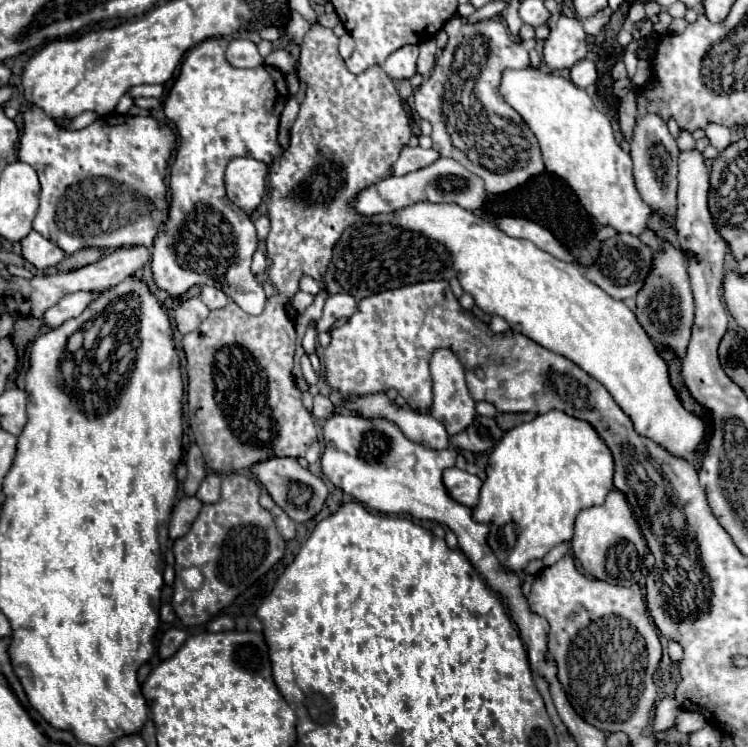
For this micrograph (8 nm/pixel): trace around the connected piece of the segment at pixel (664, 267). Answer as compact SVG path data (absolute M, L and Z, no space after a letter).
M667 241L663 243L663 249L665 249L663 253L655 255L653 271L649 273L641 293L637 295L635 315L657 345L675 349L677 355L683 359L691 335L691 325L693 325L693 295L691 295L687 267L681 251L669 245Z

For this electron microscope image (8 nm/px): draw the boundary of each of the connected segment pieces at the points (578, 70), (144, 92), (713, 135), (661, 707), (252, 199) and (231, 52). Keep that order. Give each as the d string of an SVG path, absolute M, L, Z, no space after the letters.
M583 59L571 67L571 81L577 87L589 87L597 81L597 63L591 59Z
M137 85L129 91L131 97L161 97L163 87L161 85Z
M709 123L709 125L705 127L705 133L707 133L711 145L713 145L715 149L719 149L719 151L723 151L723 149L731 143L731 131L729 131L727 127L723 127L723 125Z
M661 699L655 707L655 719L653 719L655 731L665 731L665 729L673 727L679 711L681 711L681 707L677 705L675 699Z
M237 157L227 165L225 187L227 197L245 213L251 213L263 199L267 189L267 165L251 157Z
M233 39L227 49L227 61L233 67L257 67L265 59L259 55L257 45L249 39Z

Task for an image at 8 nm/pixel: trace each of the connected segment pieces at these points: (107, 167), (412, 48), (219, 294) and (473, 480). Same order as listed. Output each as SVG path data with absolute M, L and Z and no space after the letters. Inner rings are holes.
M31 109L23 115L23 137L19 139L19 159L31 165L41 183L41 205L33 219L33 229L45 239L53 241L67 255L83 249L121 249L135 245L153 245L153 237L167 217L165 199L165 169L171 149L175 147L175 133L169 127L159 127L153 117L105 115L81 131L67 133L57 127L41 109ZM137 135L155 135L155 143L139 143L135 139L151 139Z
M405 45L399 51L391 53L381 67L391 79L411 79L417 73L415 67L417 55L419 55L417 45Z
M203 285L203 287L201 287L199 299L201 299L203 303L207 303L209 309L221 309L221 307L225 307L225 305L229 303L229 297L227 297L221 289L211 287L211 285Z
M451 467L443 473L443 481L455 501L459 501L467 507L475 507L479 503L479 491L481 491L483 481L477 475Z

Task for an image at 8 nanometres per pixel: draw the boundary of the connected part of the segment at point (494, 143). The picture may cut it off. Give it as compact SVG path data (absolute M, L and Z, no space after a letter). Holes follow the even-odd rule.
M453 17L445 31L449 41L431 77L415 91L415 111L421 119L431 121L433 149L441 157L455 159L481 177L489 195L507 193L545 169L533 131L499 93L501 73L507 65L517 65L517 69L529 67L529 51L535 43L513 41L507 27L493 19L467 25ZM505 121L509 125L503 125Z

